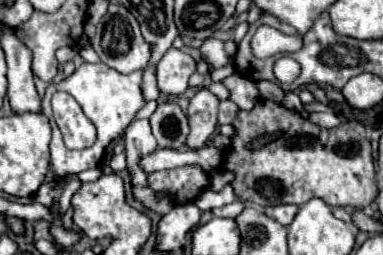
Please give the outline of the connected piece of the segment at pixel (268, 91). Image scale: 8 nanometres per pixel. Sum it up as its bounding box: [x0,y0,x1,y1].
[255,80,285,104]

